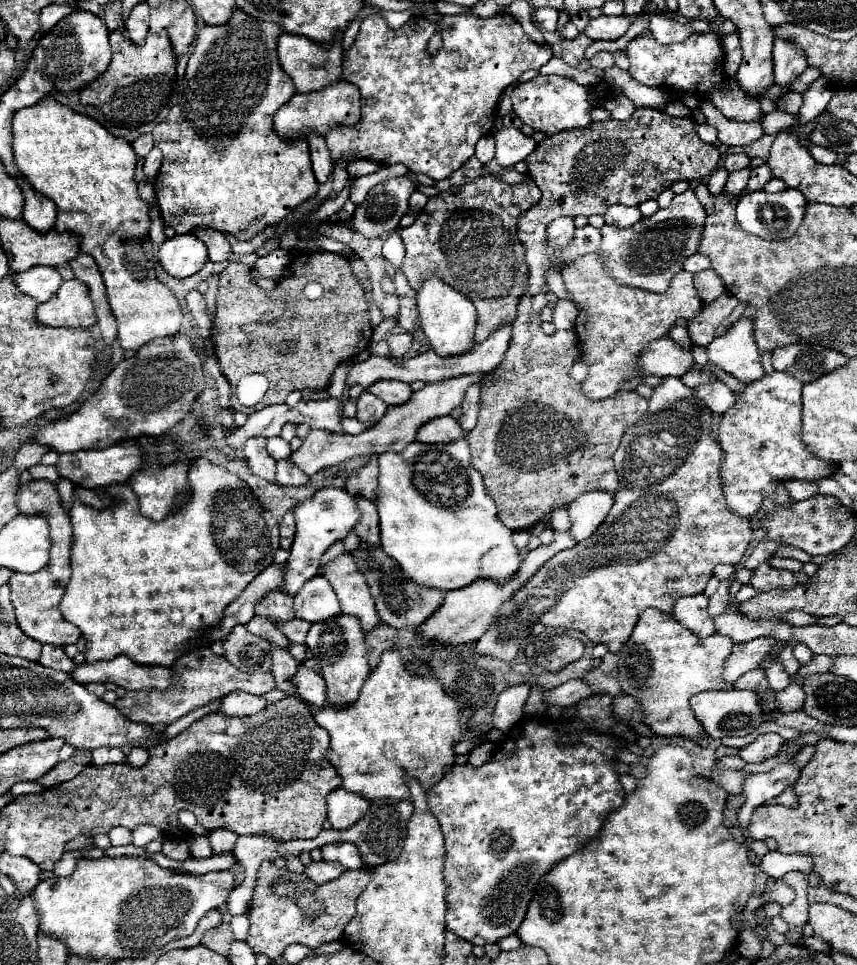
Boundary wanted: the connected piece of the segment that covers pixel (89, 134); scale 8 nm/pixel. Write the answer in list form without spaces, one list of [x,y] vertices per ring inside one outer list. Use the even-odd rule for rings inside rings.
[[[46,96],[34,106],[22,108],[12,118],[12,150],[20,172],[30,180],[34,190],[46,194],[58,206],[58,232],[74,232],[82,236],[82,252],[94,256],[100,266],[110,308],[118,322],[118,342],[124,350],[138,350],[154,338],[172,336],[180,330],[182,310],[174,294],[158,282],[152,264],[144,258],[138,240],[148,236],[150,216],[148,204],[140,200],[134,182],[136,152],[124,138],[112,136],[100,122],[60,104],[54,96]]]

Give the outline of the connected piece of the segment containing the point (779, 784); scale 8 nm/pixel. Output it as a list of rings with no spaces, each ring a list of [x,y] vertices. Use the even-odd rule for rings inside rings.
[[[790,762],[780,764],[778,768],[766,772],[766,774],[748,774],[742,782],[740,796],[744,798],[744,804],[738,810],[738,822],[742,828],[750,824],[750,816],[754,808],[764,804],[766,800],[778,796],[788,784],[794,784],[800,776],[800,770]]]

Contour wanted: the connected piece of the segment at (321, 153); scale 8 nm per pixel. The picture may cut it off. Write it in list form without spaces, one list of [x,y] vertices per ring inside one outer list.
[[[312,134],[308,138],[308,144],[310,144],[310,160],[312,160],[316,180],[326,182],[330,176],[330,170],[332,170],[332,160],[330,160],[330,152],[324,144],[324,138],[318,134]]]

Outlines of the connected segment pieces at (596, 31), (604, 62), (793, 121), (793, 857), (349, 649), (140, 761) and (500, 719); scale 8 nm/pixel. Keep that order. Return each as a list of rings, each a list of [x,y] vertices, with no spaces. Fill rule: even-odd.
[[[598,16],[590,18],[588,26],[584,28],[584,34],[592,40],[618,40],[626,34],[630,28],[630,22],[624,16]]]
[[[600,51],[594,57],[590,59],[591,66],[594,68],[600,68],[600,70],[606,70],[610,66],[614,66],[614,60],[612,60],[612,54],[608,51]]]
[[[774,110],[774,112],[770,112],[770,114],[764,116],[762,126],[764,126],[766,134],[776,134],[776,132],[780,132],[782,128],[796,126],[798,122],[800,122],[800,116],[794,116],[794,114],[782,112],[782,110]]]
[[[768,852],[762,856],[762,870],[770,878],[782,878],[790,870],[798,870],[808,874],[812,870],[812,858],[806,854],[782,854],[782,852]]]
[[[340,614],[324,622],[314,622],[306,636],[306,646],[312,650],[312,658],[306,660],[306,666],[318,670],[318,674],[322,674],[322,678],[326,680],[328,702],[332,704],[354,702],[370,674],[366,634],[360,626],[360,620],[348,614]]]
[[[134,748],[128,756],[126,756],[126,762],[130,766],[144,766],[148,760],[148,750],[142,750],[142,748]]]
[[[518,684],[518,686],[510,686],[506,688],[496,702],[496,710],[494,710],[494,728],[502,730],[504,734],[510,732],[522,718],[522,708],[524,702],[530,696],[530,686],[528,684]]]

